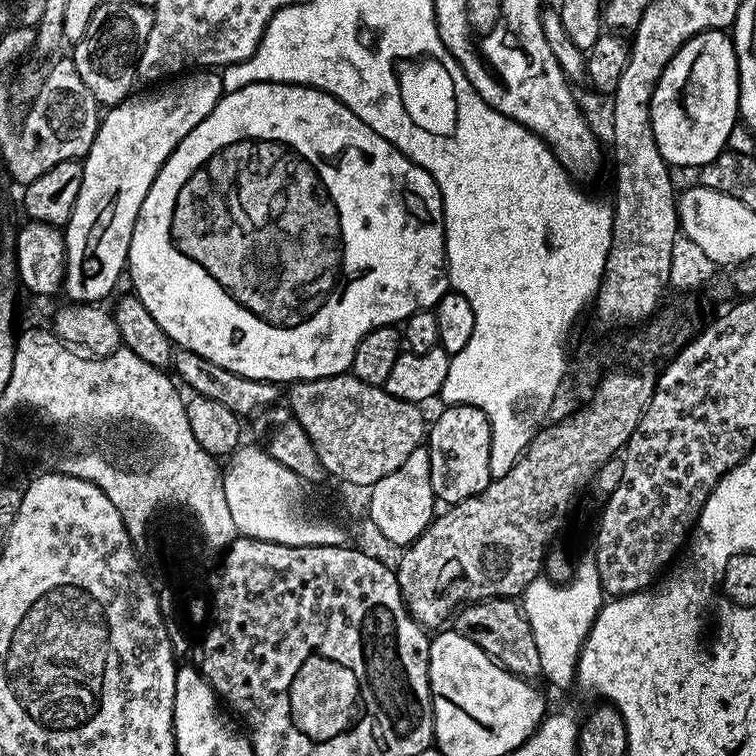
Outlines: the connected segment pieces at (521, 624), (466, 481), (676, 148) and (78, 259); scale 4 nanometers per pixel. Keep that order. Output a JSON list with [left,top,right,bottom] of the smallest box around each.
[[454,599,542,681],[426,404,493,506],[650,30,740,168],[62,70,224,304]]

